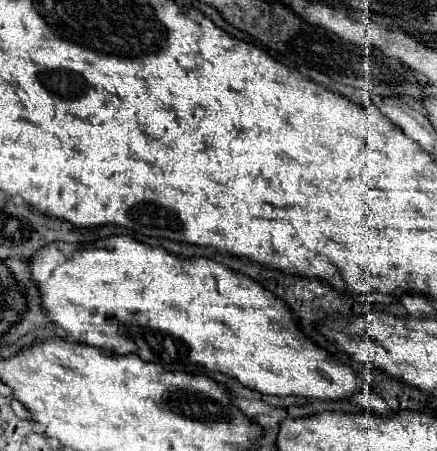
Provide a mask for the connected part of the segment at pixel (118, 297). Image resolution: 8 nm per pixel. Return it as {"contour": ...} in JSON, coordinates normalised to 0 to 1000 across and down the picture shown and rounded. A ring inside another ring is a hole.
{"contour":[[[252,521],[243,530],[224,530],[211,534],[201,543],[183,543],[183,539],[114,539],[96,552],[87,552],[87,561],[64,579],[64,601],[73,610],[78,632],[92,645],[92,681],[96,694],[110,703],[110,712],[128,725],[137,725],[146,734],[151,747],[160,747],[165,756],[188,756],[197,765],[211,769],[233,769],[247,774],[265,787],[293,787],[293,783],[316,783],[325,796],[348,800],[348,805],[366,805],[380,818],[394,823],[435,823],[435,818],[462,818],[462,823],[494,823],[494,827],[513,827],[531,840],[540,840],[549,854],[568,858],[568,863],[586,863],[595,871],[609,876],[677,876],[677,880],[705,880],[705,885],[787,885],[815,867],[833,867],[842,854],[833,840],[824,840],[810,818],[783,809],[778,800],[769,800],[755,783],[746,783],[741,774],[723,769],[709,752],[700,752],[677,721],[673,698],[664,694],[664,685],[636,663],[627,659],[618,645],[609,645],[604,636],[595,636],[590,627],[581,627],[572,614],[540,605],[485,574],[471,570],[412,570],[398,565],[389,557],[380,557],[375,548],[343,548],[330,543],[293,521]]]}

